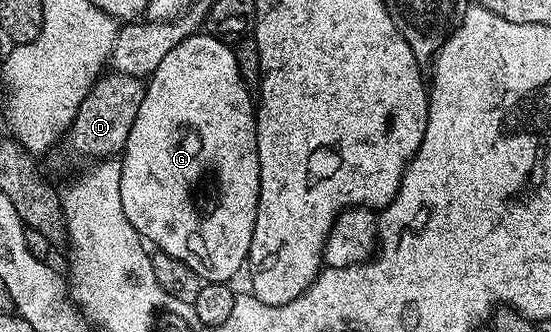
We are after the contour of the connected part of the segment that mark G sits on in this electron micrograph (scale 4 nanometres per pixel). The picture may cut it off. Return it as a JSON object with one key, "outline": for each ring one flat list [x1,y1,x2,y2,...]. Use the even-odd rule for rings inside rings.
{"outline":[[207,31,192,33,179,47,174,47,155,71,149,74,143,95,143,107,139,107,139,115,135,115,135,123,131,123,131,135,127,135,127,143,120,154,121,182,119,195,123,199,123,215,131,219,131,227,135,227,142,239,154,250,169,253,179,263,183,263,195,276,205,283,229,283,237,272,246,268,251,247,251,235,255,231,255,215,259,203,259,151,257,150,257,115,255,97,250,86,239,75,239,63,235,63,232,48,222,38,213,37]]}

